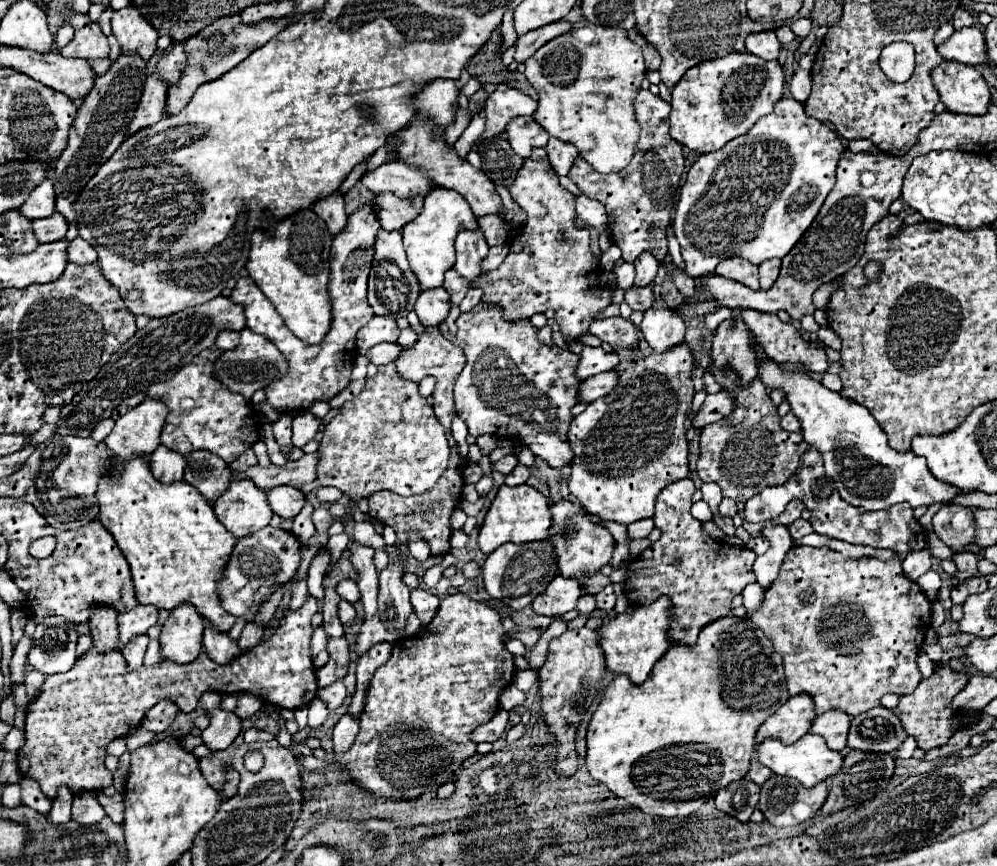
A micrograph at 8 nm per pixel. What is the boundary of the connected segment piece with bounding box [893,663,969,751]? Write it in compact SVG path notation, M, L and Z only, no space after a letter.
M939 663L935 667L933 675L929 679L923 679L921 685L913 693L899 697L899 703L893 709L893 713L897 713L897 717L899 717L905 733L911 735L911 737L915 737L917 747L921 747L923 751L929 751L933 747L945 745L951 739L951 735L955 733L953 719L957 717L957 711L953 709L951 701L953 701L953 697L959 691L963 691L967 687L967 681L969 681L967 675L955 673L949 667L945 667L945 665Z

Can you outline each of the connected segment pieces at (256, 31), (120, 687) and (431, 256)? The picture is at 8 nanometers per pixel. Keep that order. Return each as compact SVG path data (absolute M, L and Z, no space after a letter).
M239 13L237 15L229 15L229 17L221 17L217 21L213 21L209 27L205 27L203 31L199 31L197 35L189 37L185 41L185 53L187 53L187 65L181 71L181 79L177 83L169 83L167 87L167 105L165 105L165 113L167 115L175 115L181 109L185 109L185 105L191 101L195 89L207 81L215 81L221 75L225 75L227 71L231 71L233 67L237 67L243 59L247 59L255 49L263 47L269 39L273 39L279 31L283 31L289 25L289 19L263 19L261 23L249 25L243 23Z
M309 597L307 603L299 611L291 611L285 615L285 619L281 619L279 627L269 637L269 641L261 641L255 649L241 653L227 665L217 665L205 653L201 653L199 659L189 665L161 661L153 667L141 667L137 671L129 671L125 669L125 659L121 657L119 651L109 651L109 653L99 655L99 653L93 653L93 649L89 649L81 659L77 659L71 671L47 677L41 693L29 703L27 725L25 725L25 745L17 753L17 765L19 765L21 775L35 779L41 791L45 793L45 797L49 799L57 797L57 789L61 785L65 785L73 795L109 787L113 783L113 775L105 769L105 757L107 757L105 747L113 739L127 737L129 733L133 733L141 725L145 713L163 699L173 701L183 713L195 711L201 695L207 691L215 691L215 693L247 691L247 693L257 695L261 701L273 703L283 709L299 709L303 705L309 705L315 699L317 689L319 689L317 679L315 679L313 657L309 651L311 633L313 633L311 617L317 613L317 609L319 609L317 601Z
M435 187L435 191L429 193L429 197L425 197L421 215L415 221L411 221L409 225L405 225L405 229L403 229L403 245L407 251L407 259L411 263L413 273L417 275L417 279L421 283L421 289L431 289L431 287L443 285L445 271L455 265L453 243L461 229L477 229L477 217L473 215L471 207L459 193L455 193L451 189Z

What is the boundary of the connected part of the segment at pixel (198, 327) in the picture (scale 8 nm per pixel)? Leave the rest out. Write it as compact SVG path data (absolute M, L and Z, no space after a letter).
M223 295L211 299L209 303L189 307L173 317L151 319L117 353L113 353L113 357L101 367L101 373L97 373L95 379L89 381L89 385L83 385L77 397L73 397L73 401L61 409L57 433L89 437L93 427L101 419L107 419L115 407L119 407L117 403L137 395L139 391L145 391L153 383L167 381L169 377L173 377L183 365L187 365L195 355L199 355L199 351L211 347L221 331L241 331L243 327L243 307Z

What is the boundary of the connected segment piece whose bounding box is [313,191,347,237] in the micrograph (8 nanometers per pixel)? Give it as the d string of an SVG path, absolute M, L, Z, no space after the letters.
M337 191L333 195L329 195L327 199L317 201L317 205L313 205L313 211L327 223L329 233L335 237L345 229L347 223L347 215L345 215L345 203L343 203L343 195Z

